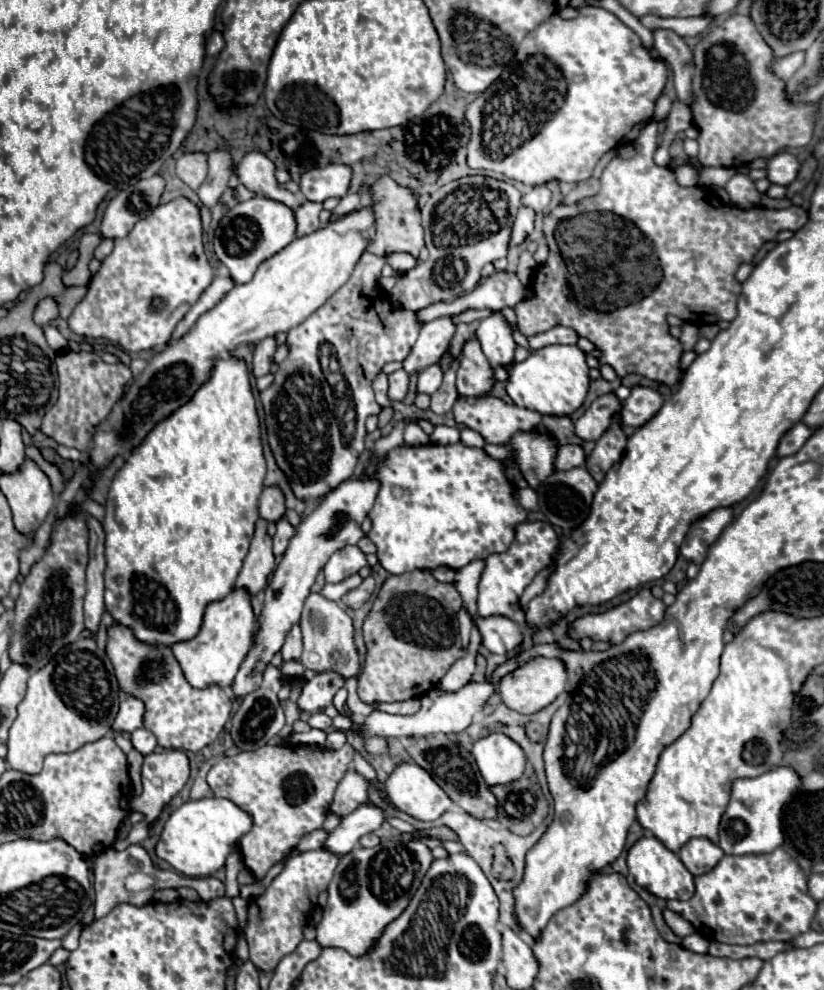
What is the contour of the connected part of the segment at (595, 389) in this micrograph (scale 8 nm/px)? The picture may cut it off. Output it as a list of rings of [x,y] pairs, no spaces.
[[[600,379],[600,381],[592,381],[590,383],[590,391],[588,391],[588,397],[586,397],[586,403],[582,405],[582,413],[586,411],[586,407],[596,399],[596,397],[600,397],[600,395],[604,395],[604,393],[610,393],[612,391],[612,385],[610,383],[606,383],[604,379]]]

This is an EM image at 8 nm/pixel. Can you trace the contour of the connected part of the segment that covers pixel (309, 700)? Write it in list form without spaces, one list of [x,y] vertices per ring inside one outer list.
[[[328,671],[328,673],[320,673],[320,675],[314,675],[306,687],[302,689],[302,695],[298,699],[298,709],[300,711],[306,711],[306,713],[316,713],[320,709],[324,709],[332,697],[336,695],[336,691],[344,685],[344,677],[340,677],[338,673],[334,671]]]

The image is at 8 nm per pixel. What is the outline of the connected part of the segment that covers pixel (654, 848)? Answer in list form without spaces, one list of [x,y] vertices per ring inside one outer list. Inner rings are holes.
[[[642,837],[630,851],[628,851],[628,869],[634,875],[636,883],[650,891],[652,895],[670,901],[670,899],[680,899],[686,901],[694,895],[694,877],[690,871],[684,867],[684,863],[670,851],[666,849],[656,837]]]

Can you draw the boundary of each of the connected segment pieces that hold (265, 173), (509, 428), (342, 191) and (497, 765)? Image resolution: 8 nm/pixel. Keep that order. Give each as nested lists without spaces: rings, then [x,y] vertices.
[[[246,153],[242,163],[238,165],[238,177],[240,177],[242,185],[246,189],[250,189],[252,193],[264,195],[264,197],[274,199],[278,203],[286,203],[286,207],[296,211],[302,205],[302,201],[294,193],[282,189],[276,183],[274,169],[276,169],[274,163],[266,155],[262,155],[262,153]]]
[[[492,395],[458,397],[458,401],[454,403],[452,413],[454,413],[456,423],[466,425],[466,427],[478,431],[486,439],[486,443],[506,443],[514,433],[534,429],[542,421],[542,415],[538,415],[536,411],[530,411],[530,409],[522,409],[522,407],[510,405],[510,403],[504,403],[502,399],[496,399]]]
[[[326,165],[302,175],[300,191],[308,201],[322,203],[328,197],[344,197],[348,193],[352,171],[346,165]]]
[[[492,733],[474,743],[472,755],[488,787],[512,783],[524,773],[526,757],[520,745],[502,733]]]

